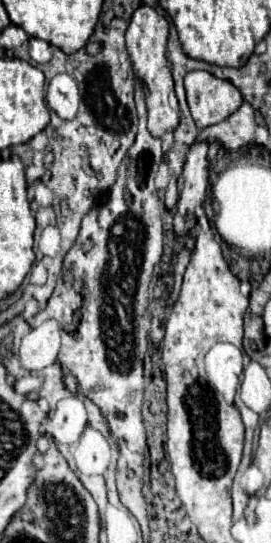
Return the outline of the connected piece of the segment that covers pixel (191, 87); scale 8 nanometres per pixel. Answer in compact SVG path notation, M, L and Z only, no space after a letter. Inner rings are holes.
M188 72L184 78L186 100L196 126L206 126L226 120L240 104L242 94L228 80L214 78L208 72Z

